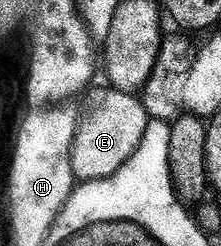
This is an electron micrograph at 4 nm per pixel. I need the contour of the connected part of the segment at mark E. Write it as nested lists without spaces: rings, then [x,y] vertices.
[[[110,90],[101,104],[90,113],[85,124],[78,128],[72,144],[73,173],[78,180],[109,179],[139,149],[149,128],[150,117],[136,94]]]

